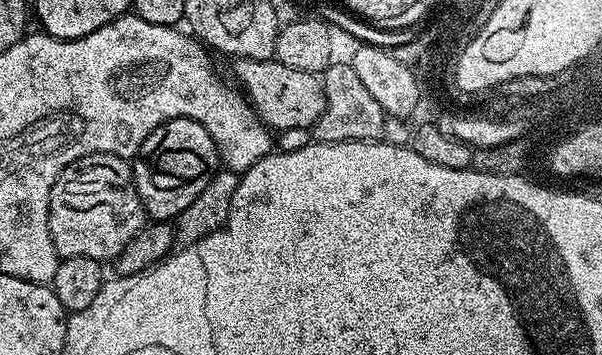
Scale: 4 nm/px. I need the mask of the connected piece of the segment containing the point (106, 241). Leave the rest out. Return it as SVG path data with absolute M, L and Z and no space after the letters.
M94 153L65 167L49 195L49 231L60 258L88 257L100 263L114 262L148 221L135 186L132 162L112 153Z

